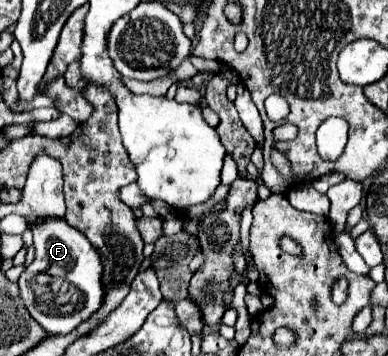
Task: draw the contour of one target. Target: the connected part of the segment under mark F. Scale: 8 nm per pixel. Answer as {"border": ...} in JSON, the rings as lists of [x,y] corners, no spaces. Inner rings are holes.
{"border":[[[40,218],[40,222],[28,222],[28,230],[34,234],[34,260],[22,272],[18,286],[20,298],[24,308],[30,316],[44,328],[48,334],[68,334],[72,332],[82,320],[86,320],[92,312],[102,306],[102,264],[100,256],[94,246],[80,234],[80,230],[68,226],[64,218]],[[68,280],[68,284],[64,284]],[[82,292],[84,302],[82,308],[74,310],[72,314],[62,314],[60,306],[68,304],[72,294]]]}

